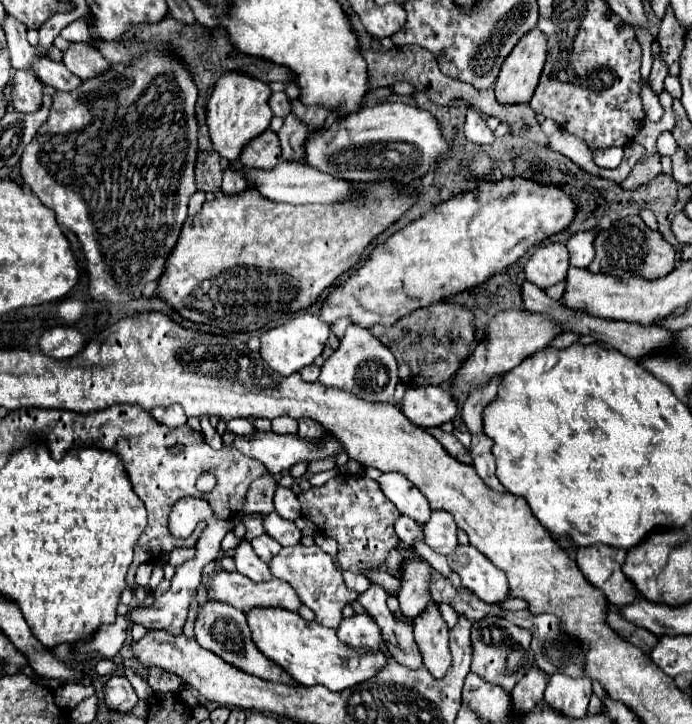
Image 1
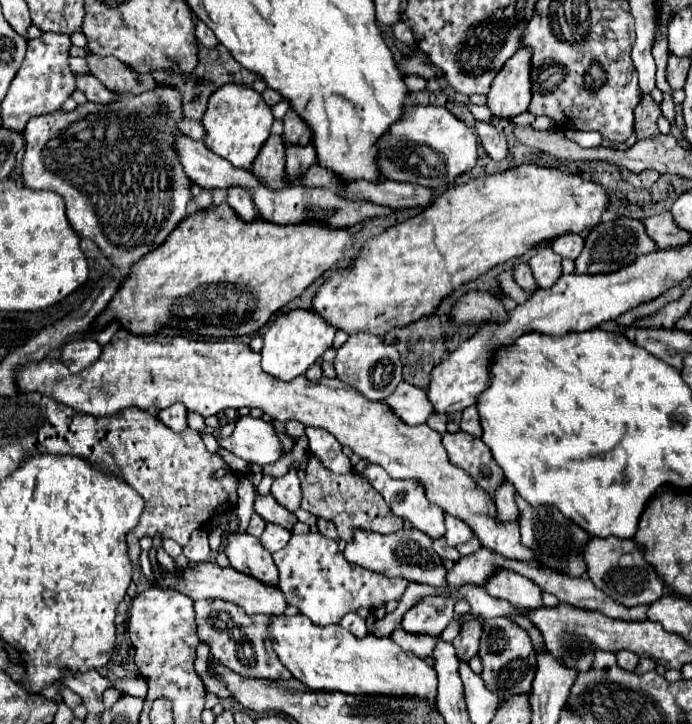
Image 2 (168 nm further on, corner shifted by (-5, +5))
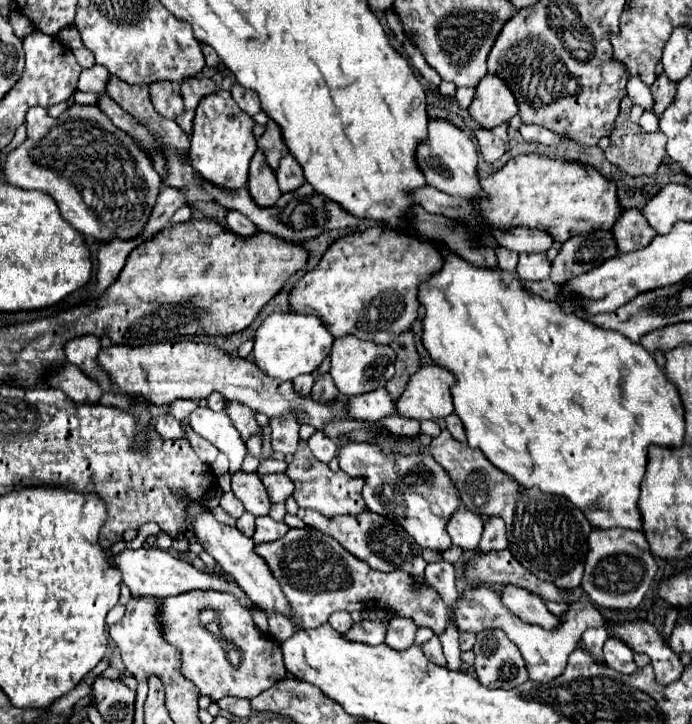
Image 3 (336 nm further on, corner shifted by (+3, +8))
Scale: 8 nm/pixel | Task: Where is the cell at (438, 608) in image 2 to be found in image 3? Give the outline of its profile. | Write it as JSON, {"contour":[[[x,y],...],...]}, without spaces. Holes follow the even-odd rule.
{"contour":[[[394,617],[390,621],[390,627],[388,627],[388,635],[386,635],[386,645],[392,647],[392,649],[406,649],[414,643],[414,635],[416,635],[418,627],[416,623],[412,623],[412,619],[400,619],[400,617]]]}

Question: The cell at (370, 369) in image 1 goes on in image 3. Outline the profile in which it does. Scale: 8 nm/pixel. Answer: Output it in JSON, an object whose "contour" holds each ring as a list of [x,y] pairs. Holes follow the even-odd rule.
{"contour":[[[344,335],[340,339],[334,339],[330,357],[332,357],[330,375],[332,375],[338,391],[346,397],[380,389],[394,375],[396,353],[388,345],[376,345],[372,341],[362,341],[362,339],[356,339],[354,335]]]}

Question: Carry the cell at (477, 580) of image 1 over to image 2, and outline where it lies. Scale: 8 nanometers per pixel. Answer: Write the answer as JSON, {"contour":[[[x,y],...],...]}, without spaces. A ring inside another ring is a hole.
{"contour":[[[500,570],[500,574],[496,574],[496,578],[492,578],[484,590],[494,598],[510,602],[522,616],[526,616],[528,610],[544,606],[542,590],[534,582],[528,582],[528,578],[520,578],[520,574],[512,574],[510,570]]]}

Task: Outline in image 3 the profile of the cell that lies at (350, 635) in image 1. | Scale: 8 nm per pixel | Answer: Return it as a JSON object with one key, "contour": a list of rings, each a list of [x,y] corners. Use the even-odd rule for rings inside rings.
{"contour":[[[336,611],[336,613],[332,613],[330,615],[330,625],[336,629],[336,631],[340,631],[340,633],[346,633],[350,627],[352,627],[352,617],[350,617],[350,613],[346,613],[346,611]]]}

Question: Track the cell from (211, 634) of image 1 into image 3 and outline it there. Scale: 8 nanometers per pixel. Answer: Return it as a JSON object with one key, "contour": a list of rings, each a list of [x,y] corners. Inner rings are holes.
{"contour":[[[188,591],[164,599],[164,637],[182,653],[182,673],[202,695],[218,701],[224,695],[252,699],[286,677],[280,645],[258,629],[252,615],[230,593]]]}

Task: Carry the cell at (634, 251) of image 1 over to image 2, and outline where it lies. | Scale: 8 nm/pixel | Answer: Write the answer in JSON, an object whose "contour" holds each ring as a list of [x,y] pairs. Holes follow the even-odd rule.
{"contour":[[[618,218],[614,222],[602,222],[584,238],[584,250],[574,260],[574,272],[578,274],[606,274],[618,270],[622,264],[634,262],[636,256],[654,252],[654,242],[644,234],[642,222],[632,218]]]}

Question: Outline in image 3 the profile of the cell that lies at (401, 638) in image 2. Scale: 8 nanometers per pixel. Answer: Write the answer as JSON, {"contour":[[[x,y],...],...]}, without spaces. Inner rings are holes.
{"contour":[[[432,637],[430,641],[422,643],[422,651],[424,651],[424,655],[426,655],[432,663],[436,663],[436,665],[446,665],[446,659],[444,659],[444,653],[442,653],[442,645],[440,645],[438,637]]]}

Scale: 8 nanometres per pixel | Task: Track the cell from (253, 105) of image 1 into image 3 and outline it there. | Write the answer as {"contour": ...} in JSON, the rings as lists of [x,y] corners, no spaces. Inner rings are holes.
{"contour":[[[218,89],[212,95],[206,95],[194,117],[194,131],[190,137],[190,159],[192,167],[208,181],[224,189],[240,189],[248,181],[248,165],[254,155],[256,137],[252,133],[254,119],[244,113],[238,103],[232,99],[230,91]]]}

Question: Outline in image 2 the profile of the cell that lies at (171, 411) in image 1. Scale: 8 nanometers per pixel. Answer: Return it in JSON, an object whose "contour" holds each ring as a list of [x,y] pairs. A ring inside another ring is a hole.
{"contour":[[[174,404],[170,408],[164,408],[158,412],[158,418],[176,432],[182,432],[188,424],[186,424],[186,408],[182,404]]]}

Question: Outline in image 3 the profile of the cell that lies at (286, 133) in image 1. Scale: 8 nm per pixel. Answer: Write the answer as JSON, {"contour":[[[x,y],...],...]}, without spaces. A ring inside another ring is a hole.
{"contour":[[[286,155],[280,161],[280,167],[276,169],[276,179],[278,179],[282,193],[298,189],[304,183],[304,173],[302,173],[300,163],[296,163],[296,159],[292,159],[292,155]]]}

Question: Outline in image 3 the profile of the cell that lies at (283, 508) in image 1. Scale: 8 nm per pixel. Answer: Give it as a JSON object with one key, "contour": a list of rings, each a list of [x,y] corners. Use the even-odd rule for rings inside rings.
{"contour":[[[284,473],[264,475],[262,483],[264,483],[264,487],[266,487],[272,503],[284,503],[294,493],[294,483]]]}

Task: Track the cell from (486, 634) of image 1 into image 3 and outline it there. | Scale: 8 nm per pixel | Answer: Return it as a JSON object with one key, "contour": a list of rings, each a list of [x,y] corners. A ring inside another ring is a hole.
{"contour":[[[484,629],[476,635],[474,671],[480,683],[492,689],[512,689],[528,681],[520,649],[500,629]]]}

